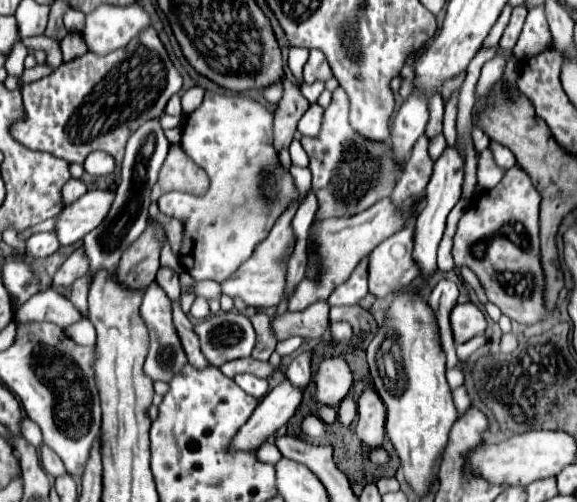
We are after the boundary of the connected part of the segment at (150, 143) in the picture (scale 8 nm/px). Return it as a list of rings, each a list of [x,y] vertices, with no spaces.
[[[159,117],[153,121],[145,121],[145,125],[141,125],[137,131],[131,133],[127,147],[125,147],[121,179],[119,179],[119,185],[115,187],[115,201],[111,205],[111,211],[103,219],[103,223],[97,229],[93,229],[91,233],[87,233],[87,237],[85,237],[85,253],[89,257],[91,271],[87,277],[81,277],[71,285],[71,303],[77,305],[77,309],[83,315],[87,313],[87,291],[89,291],[89,283],[91,283],[93,275],[103,267],[113,273],[113,269],[117,269],[117,263],[119,263],[125,247],[131,245],[145,231],[147,219],[149,219],[149,203],[151,203],[149,193],[157,181],[157,173],[159,173],[167,153],[169,153],[169,141],[163,135]]]

